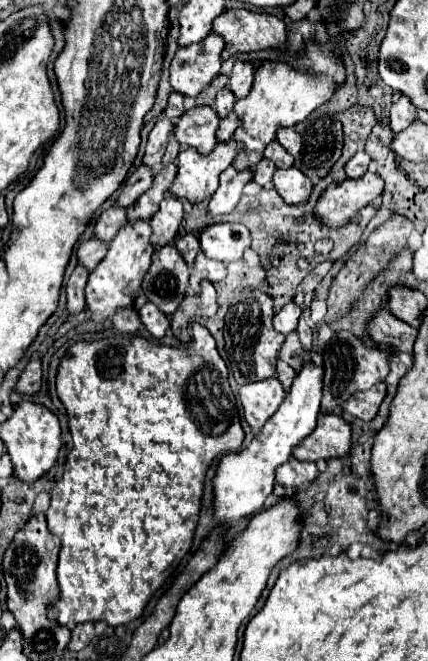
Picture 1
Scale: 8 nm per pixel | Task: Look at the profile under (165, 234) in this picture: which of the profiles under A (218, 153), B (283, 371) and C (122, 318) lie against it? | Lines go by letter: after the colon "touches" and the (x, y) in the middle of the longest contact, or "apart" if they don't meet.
A: touches (174, 195)
B: apart
C: apart

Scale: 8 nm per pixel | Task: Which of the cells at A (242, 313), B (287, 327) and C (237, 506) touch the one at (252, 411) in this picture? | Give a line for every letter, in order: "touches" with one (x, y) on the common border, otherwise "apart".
A: touches (258, 380)
B: apart
C: touches (273, 414)

